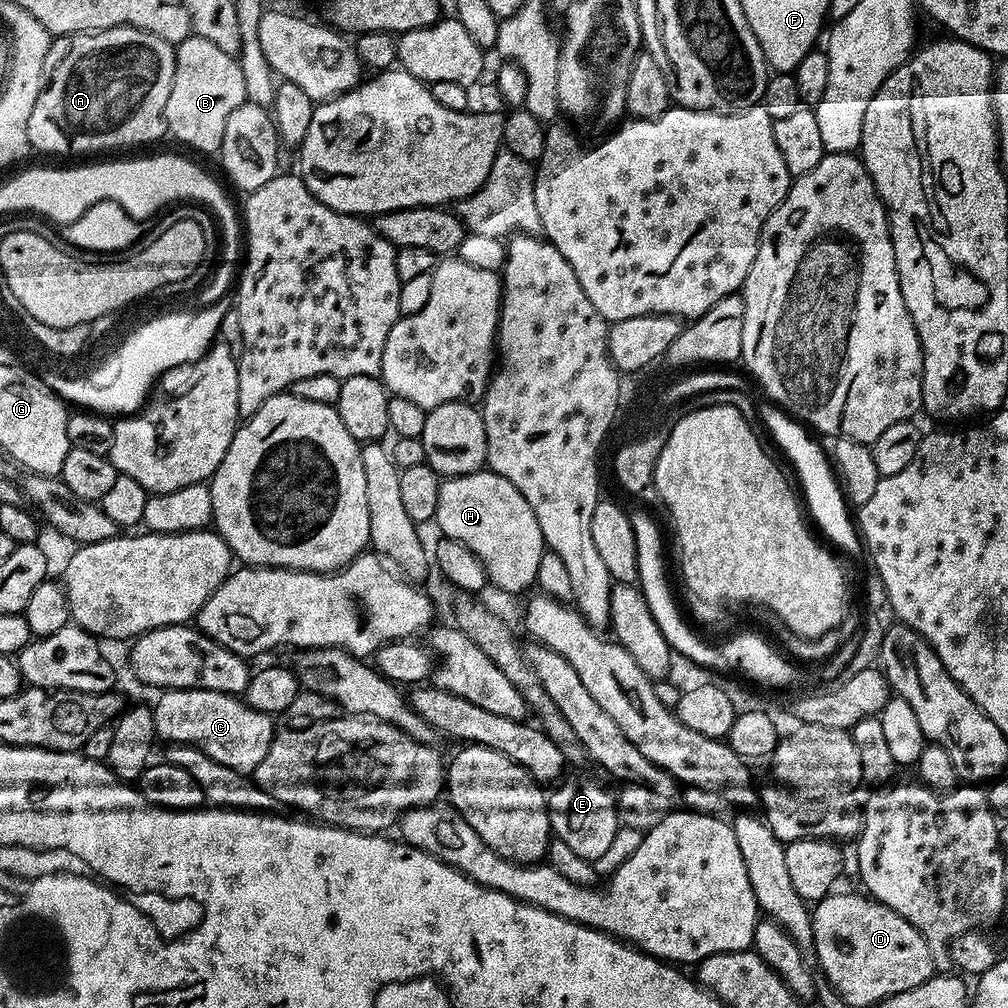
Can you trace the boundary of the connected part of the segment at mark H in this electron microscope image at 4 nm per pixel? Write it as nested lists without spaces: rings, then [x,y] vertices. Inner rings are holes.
[[[491,470],[447,477],[438,490],[434,524],[440,527],[441,537],[457,540],[474,550],[493,589],[524,592],[535,585],[538,562],[542,562],[546,550],[542,530],[538,530],[538,518],[534,518],[530,502],[526,502],[506,478]]]

